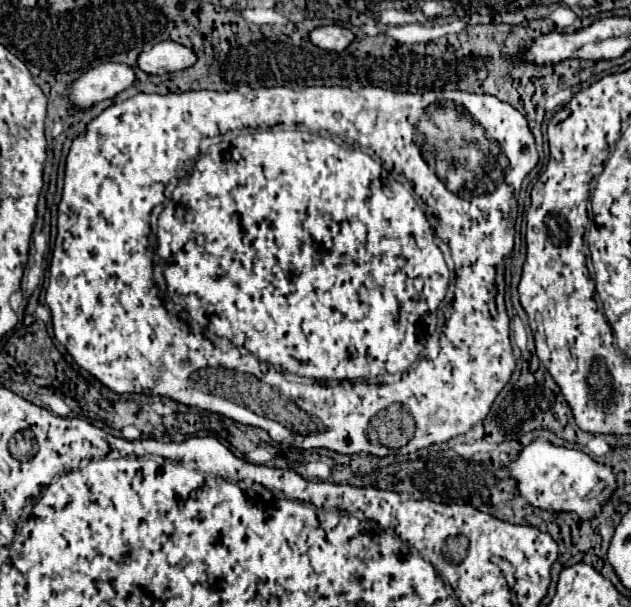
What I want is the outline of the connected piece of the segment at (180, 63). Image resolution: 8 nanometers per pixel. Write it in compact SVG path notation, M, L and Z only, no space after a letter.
M159 42L145 48L137 58L137 68L147 74L165 74L175 70L185 70L195 64L195 52L187 50L177 42Z

